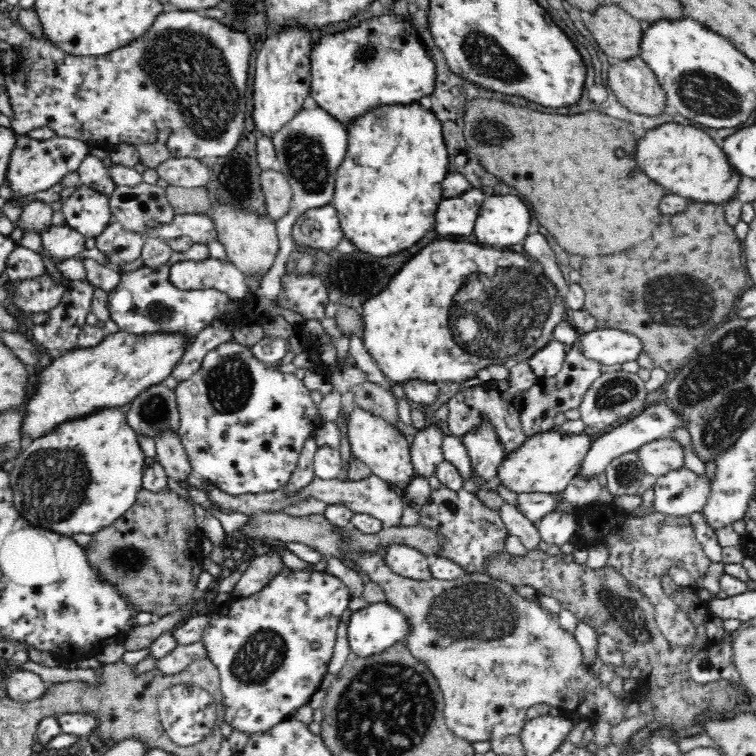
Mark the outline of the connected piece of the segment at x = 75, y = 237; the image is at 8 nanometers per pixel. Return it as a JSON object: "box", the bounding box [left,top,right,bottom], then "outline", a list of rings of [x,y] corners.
{"box":[41,224,86,266],"outline":[[[50,224],[41,230],[43,248],[50,254],[55,266],[86,250],[86,237],[66,224]]]}

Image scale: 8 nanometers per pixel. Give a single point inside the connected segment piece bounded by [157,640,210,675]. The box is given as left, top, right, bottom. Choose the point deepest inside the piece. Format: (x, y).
(179, 659)

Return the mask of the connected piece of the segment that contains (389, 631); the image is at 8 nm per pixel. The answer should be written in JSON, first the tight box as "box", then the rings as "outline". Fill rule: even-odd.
{"box":[348,602,405,658],"outline":[[[387,602],[370,603],[352,611],[348,620],[348,642],[353,655],[367,658],[405,639],[404,615]]]}

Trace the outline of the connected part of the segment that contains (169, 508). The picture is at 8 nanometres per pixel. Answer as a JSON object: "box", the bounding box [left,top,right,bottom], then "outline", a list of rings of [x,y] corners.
{"box":[87,484,204,617],"outline":[[[166,484],[162,490],[152,492],[147,488],[140,488],[134,504],[114,524],[98,531],[87,547],[90,562],[103,572],[103,576],[118,585],[125,596],[129,596],[137,608],[144,612],[158,614],[159,617],[176,610],[180,604],[189,602],[195,595],[195,585],[199,574],[203,571],[200,544],[204,540],[204,532],[196,524],[194,501],[180,496]]]}

